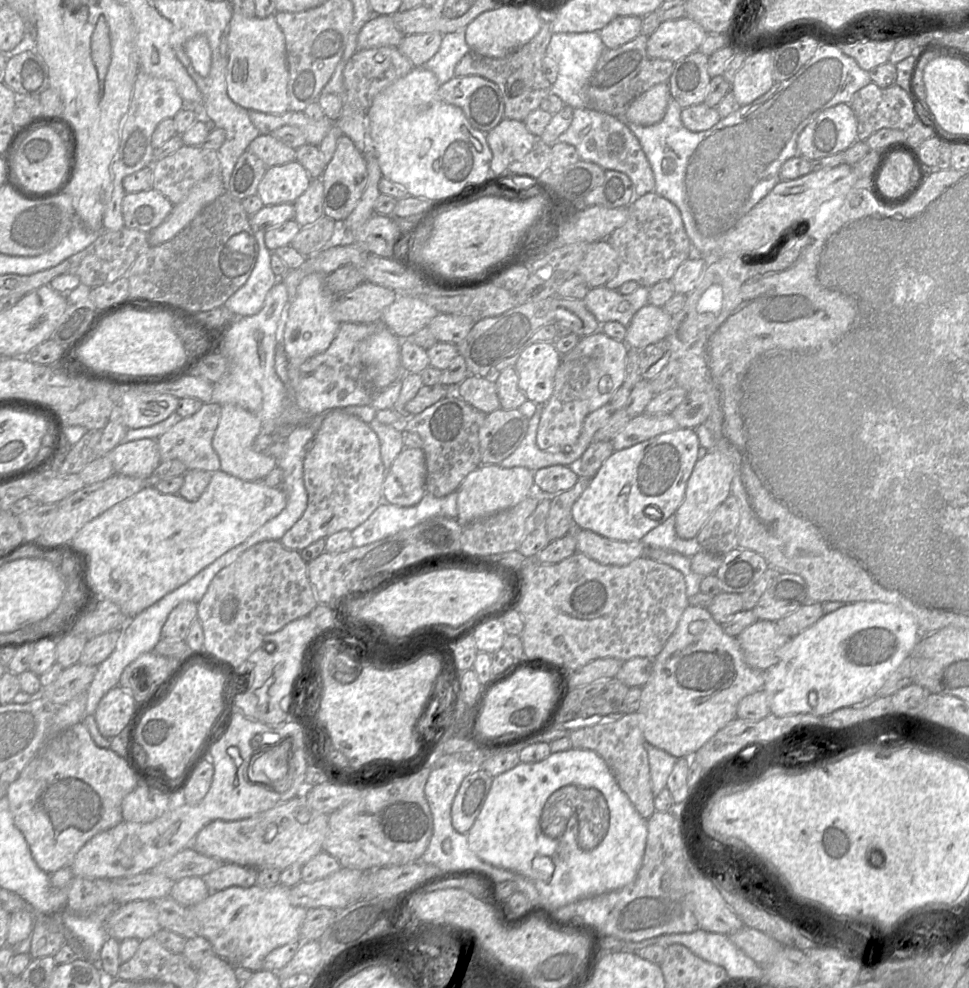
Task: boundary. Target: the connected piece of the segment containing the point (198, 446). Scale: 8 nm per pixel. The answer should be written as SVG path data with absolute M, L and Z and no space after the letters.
M212 401L204 403L198 412L183 418L161 435L157 439L161 462L178 459L185 464L187 470L205 470L209 472L221 470L220 459L212 444L220 420L221 408L221 405Z

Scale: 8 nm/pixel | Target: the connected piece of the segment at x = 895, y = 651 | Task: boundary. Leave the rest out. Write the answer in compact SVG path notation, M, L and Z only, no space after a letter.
M860 601L846 604L831 613L824 614L812 626L789 639L786 645L779 651L777 662L765 671L765 684L763 690L767 695L770 713L778 717L798 713L823 716L830 714L841 707L852 706L855 703L859 703L864 699L873 696L882 687L891 673L893 673L903 660L913 651L920 639L921 633L916 619L911 614L891 603Z

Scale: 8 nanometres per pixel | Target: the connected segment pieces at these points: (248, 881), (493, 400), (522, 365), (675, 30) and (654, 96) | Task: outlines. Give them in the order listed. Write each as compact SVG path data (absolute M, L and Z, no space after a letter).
M224 862L204 878L210 892L215 892L232 886L252 887L256 885L257 875L256 868Z
M469 374L456 388L456 394L484 414L500 408L496 384L485 377Z
M536 342L523 350L513 366L526 398L540 406L551 397L561 355L553 342Z
M687 16L664 21L648 37L647 54L675 63L697 51L707 35L699 23Z
M668 82L659 83L637 96L626 108L625 118L637 125L660 122L671 98Z

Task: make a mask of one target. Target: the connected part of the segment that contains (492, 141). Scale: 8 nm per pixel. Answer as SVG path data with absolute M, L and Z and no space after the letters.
M502 119L486 133L486 141L492 152L490 175L502 175L511 163L522 159L532 150L537 139L523 121Z

